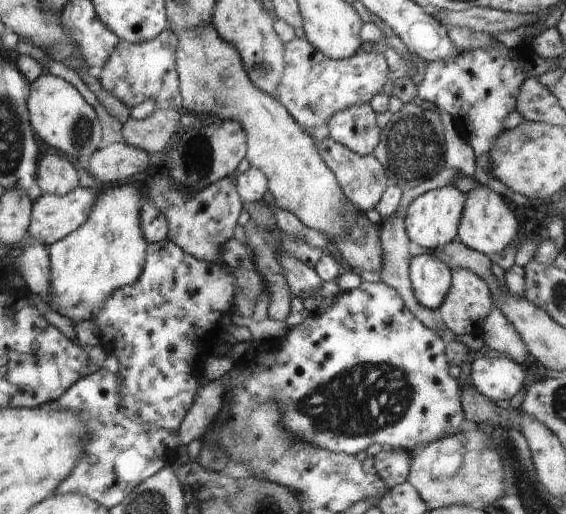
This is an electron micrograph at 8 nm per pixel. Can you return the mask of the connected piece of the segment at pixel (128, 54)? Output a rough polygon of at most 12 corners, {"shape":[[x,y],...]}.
{"shape":[[177,36],[120,41],[97,72],[132,109],[182,111]]}

